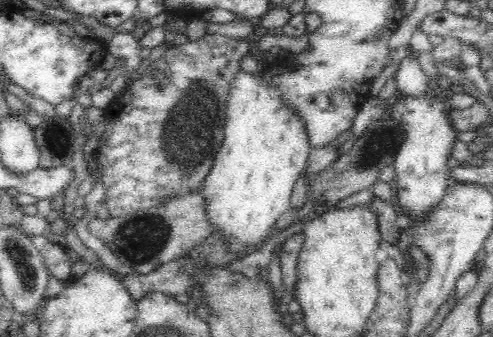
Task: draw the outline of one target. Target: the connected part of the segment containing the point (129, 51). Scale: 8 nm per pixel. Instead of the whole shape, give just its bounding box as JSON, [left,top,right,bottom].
[104,33,144,83]

